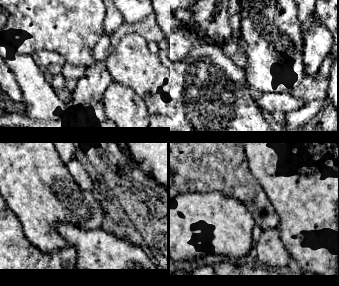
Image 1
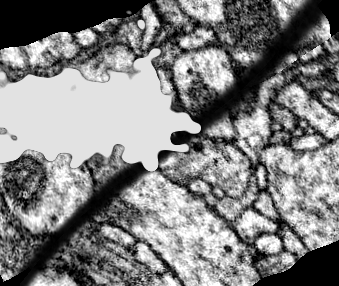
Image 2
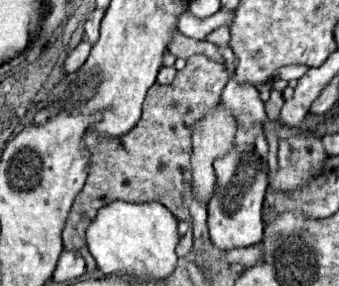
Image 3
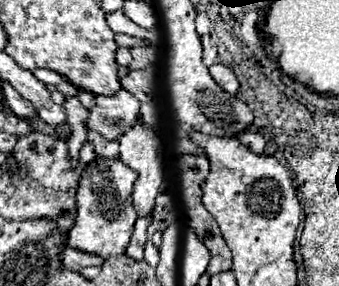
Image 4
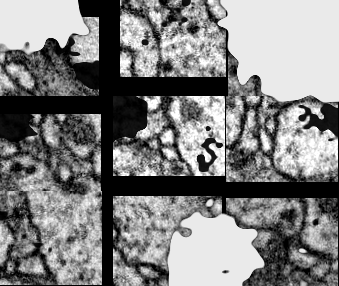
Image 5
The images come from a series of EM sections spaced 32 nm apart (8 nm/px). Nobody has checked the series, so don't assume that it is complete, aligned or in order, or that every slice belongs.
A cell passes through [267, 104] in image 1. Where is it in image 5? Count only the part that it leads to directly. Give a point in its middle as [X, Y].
[304, 260]

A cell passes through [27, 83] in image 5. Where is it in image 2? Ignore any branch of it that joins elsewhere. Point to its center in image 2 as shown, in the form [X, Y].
[118, 235]

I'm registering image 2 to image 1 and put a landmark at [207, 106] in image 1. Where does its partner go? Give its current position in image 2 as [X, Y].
[251, 12]

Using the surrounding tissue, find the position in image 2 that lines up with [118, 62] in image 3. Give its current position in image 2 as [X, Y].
[154, 214]

